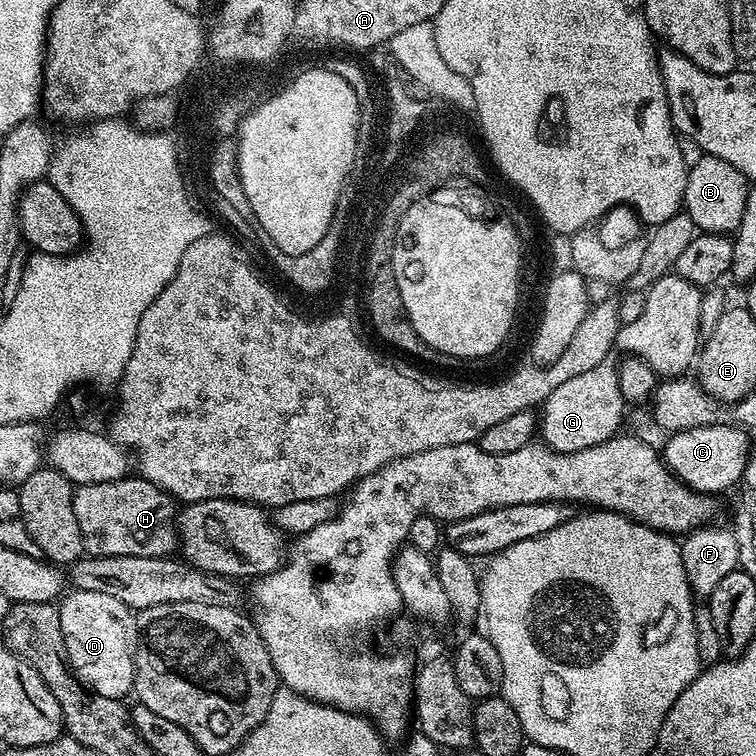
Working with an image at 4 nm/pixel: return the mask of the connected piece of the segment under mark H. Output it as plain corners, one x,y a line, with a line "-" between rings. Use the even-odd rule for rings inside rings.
136,474
122,480
81,484
73,491
84,552
90,556
168,556
177,547
177,501

